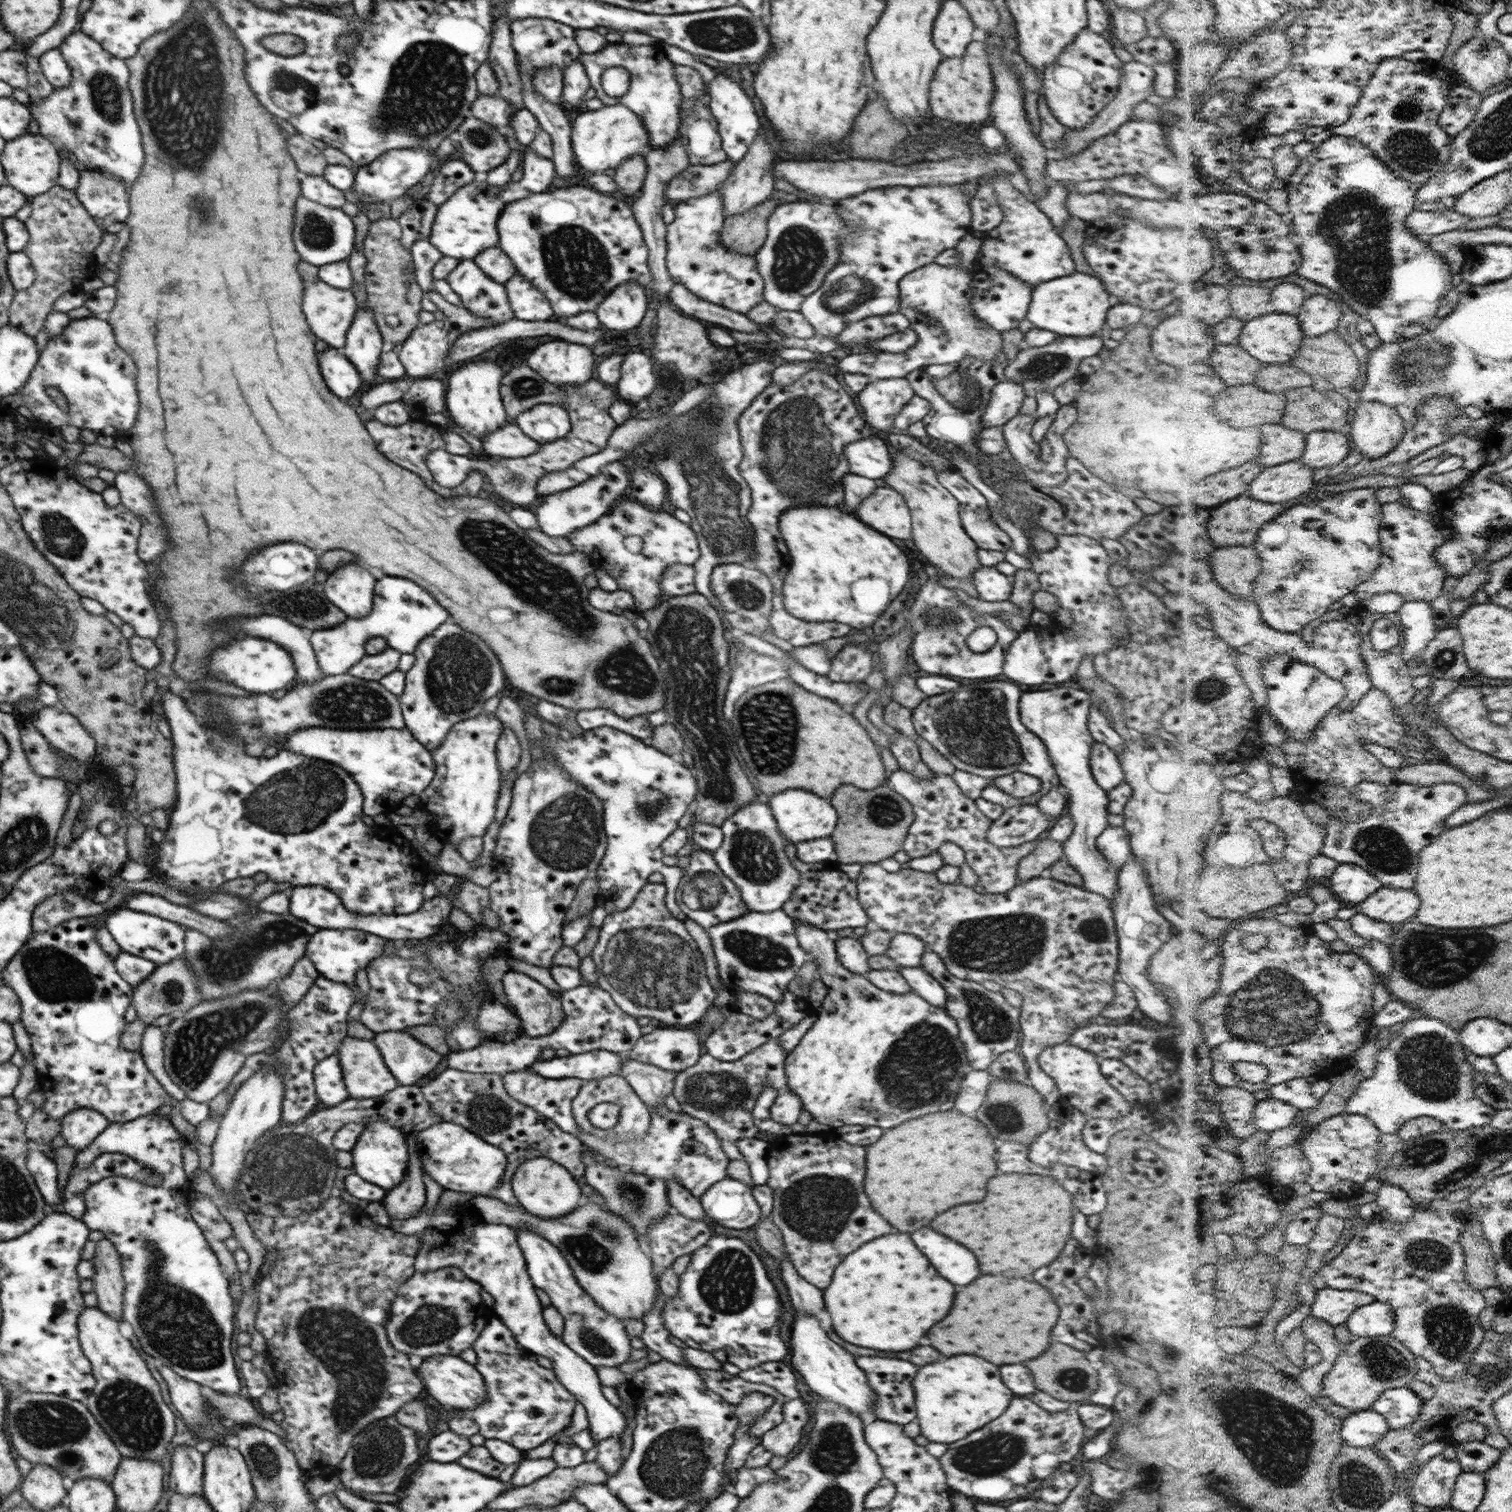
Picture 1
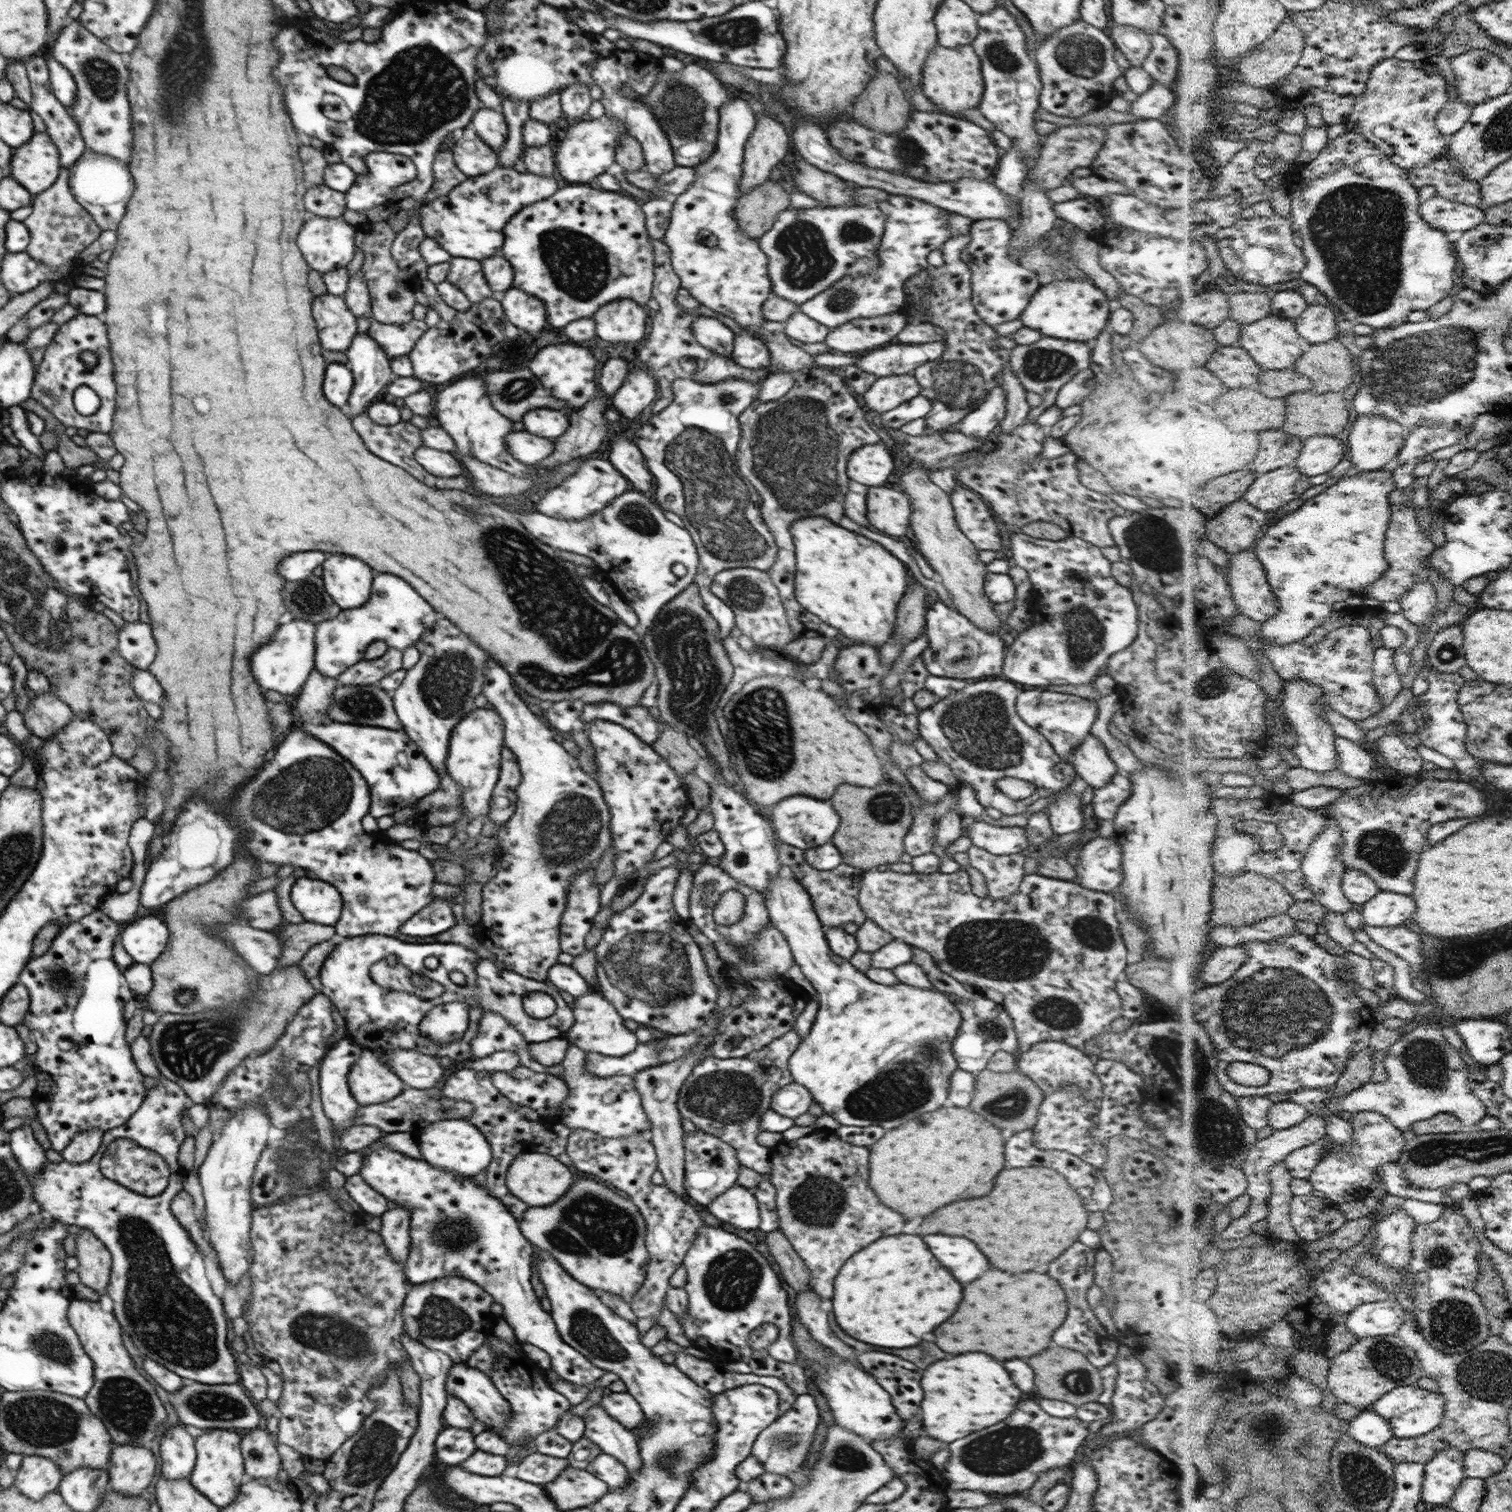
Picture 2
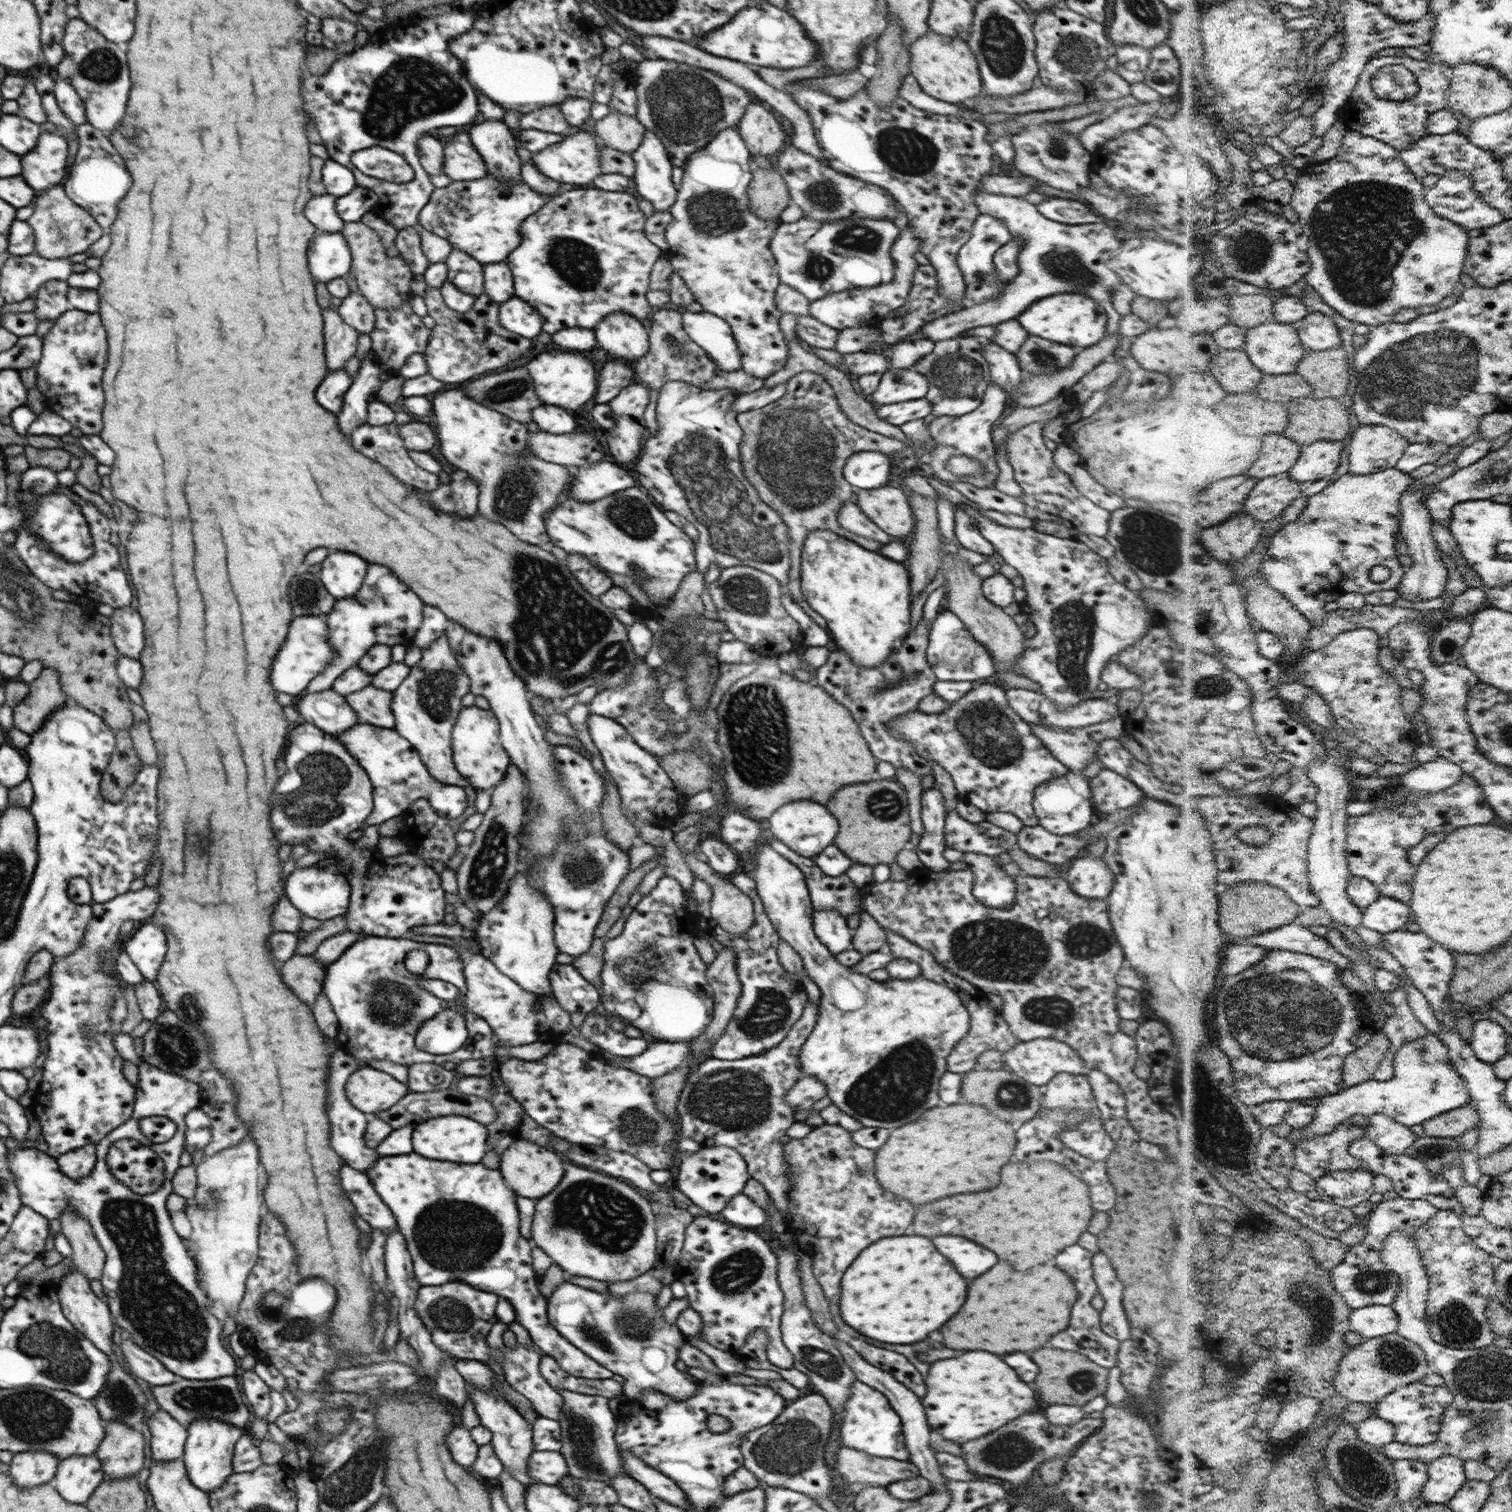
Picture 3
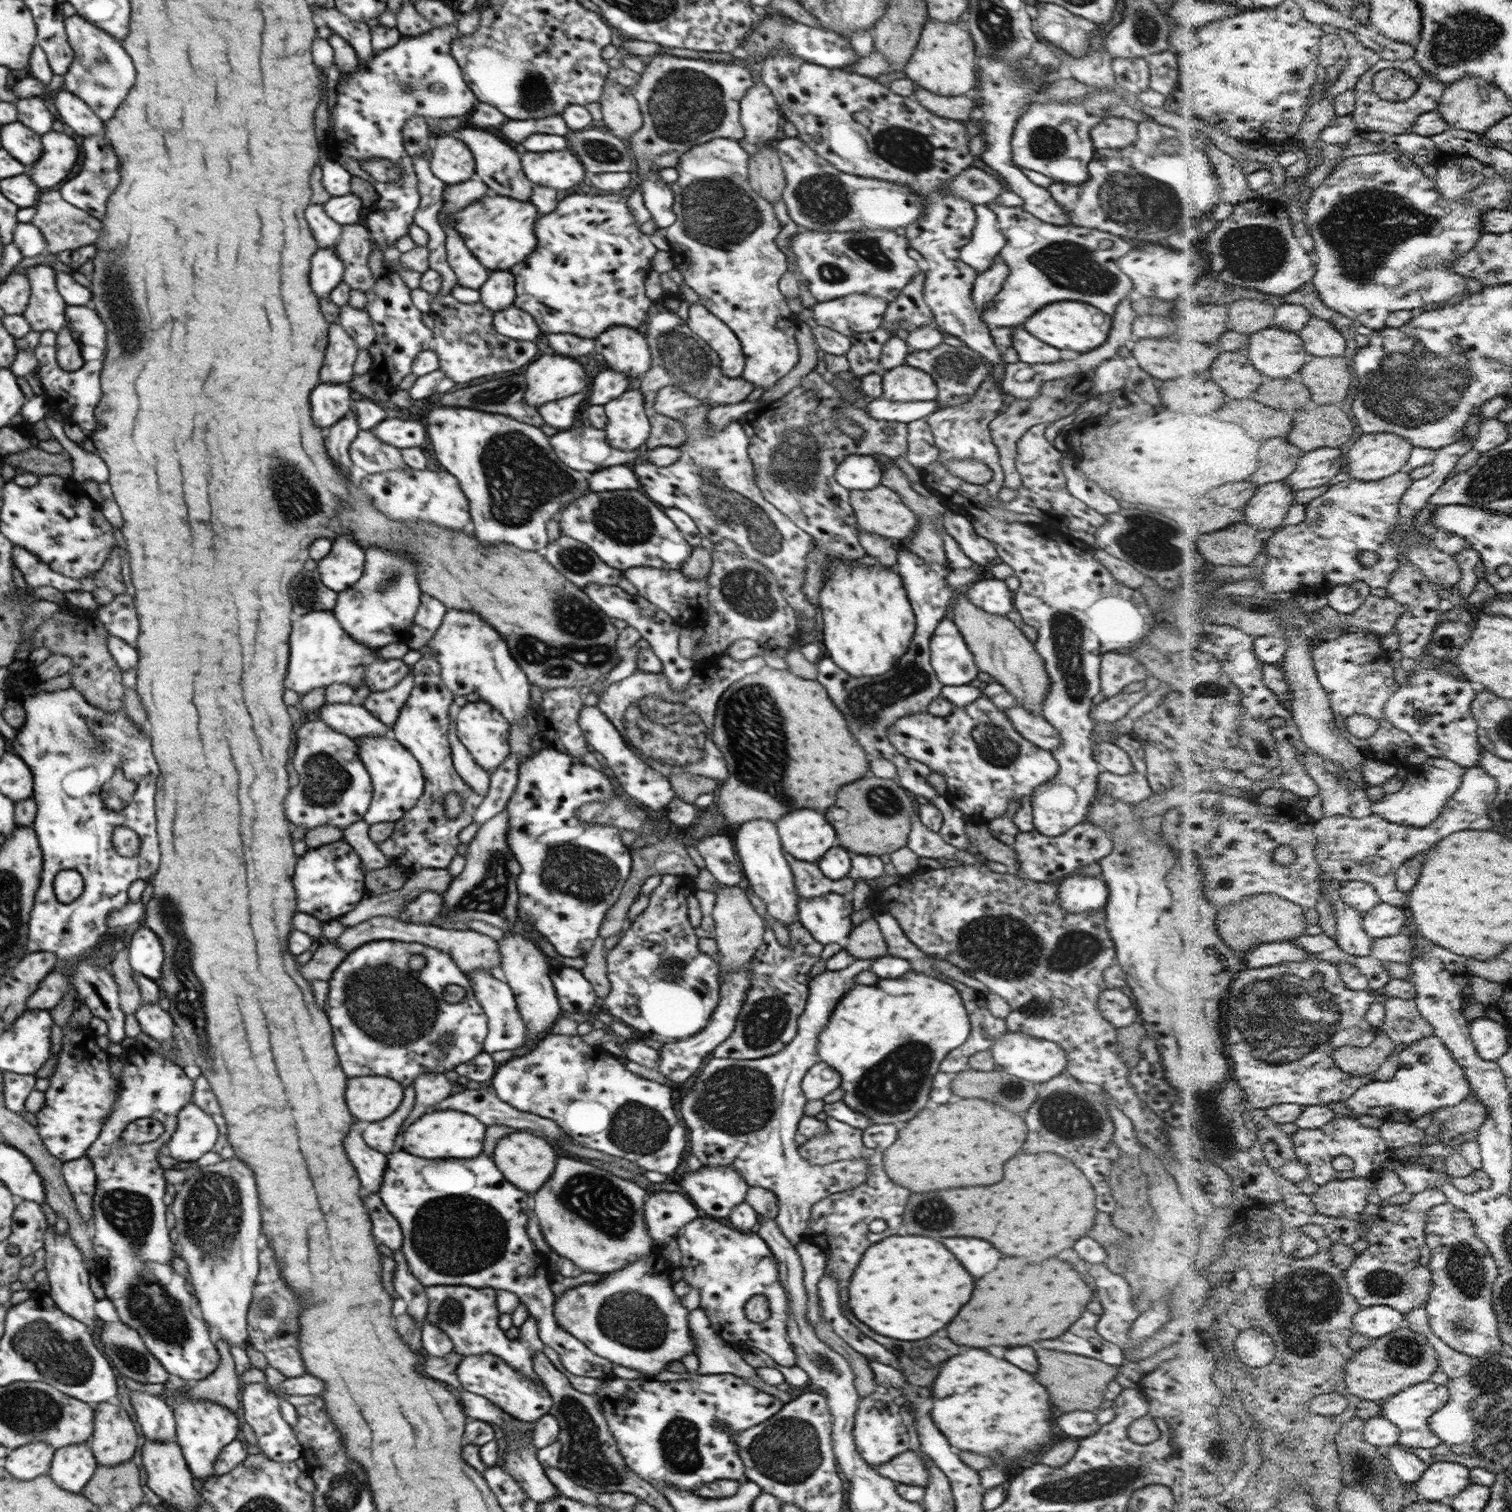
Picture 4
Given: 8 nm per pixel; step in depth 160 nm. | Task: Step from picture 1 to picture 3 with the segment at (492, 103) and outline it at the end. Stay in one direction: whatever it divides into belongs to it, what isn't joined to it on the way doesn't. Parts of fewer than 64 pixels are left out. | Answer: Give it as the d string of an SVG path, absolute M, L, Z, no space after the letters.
M483 119L471 125L468 135L483 159L486 175L498 180L520 180L521 162L515 154L515 135L502 120Z

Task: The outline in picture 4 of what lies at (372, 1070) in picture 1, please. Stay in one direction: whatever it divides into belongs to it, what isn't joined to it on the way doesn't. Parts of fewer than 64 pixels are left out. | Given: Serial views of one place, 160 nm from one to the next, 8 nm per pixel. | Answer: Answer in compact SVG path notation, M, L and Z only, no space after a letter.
M349 1078L345 1088L345 1104L351 1116L355 1116L357 1120L377 1122L395 1112L402 1099L402 1089L391 1078Z

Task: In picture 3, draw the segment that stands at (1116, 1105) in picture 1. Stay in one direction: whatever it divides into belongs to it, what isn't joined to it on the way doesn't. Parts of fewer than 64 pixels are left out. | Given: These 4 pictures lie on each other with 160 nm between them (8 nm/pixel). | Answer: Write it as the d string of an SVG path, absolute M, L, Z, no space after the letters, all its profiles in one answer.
M1034 1038L1027 1042L1018 1041L1008 1051L1002 1053L1002 1062L1005 1069L1035 1086L1046 1085L1059 1073L1072 1075L1085 1075L1087 1073L1079 1055L1070 1046L1050 1038Z

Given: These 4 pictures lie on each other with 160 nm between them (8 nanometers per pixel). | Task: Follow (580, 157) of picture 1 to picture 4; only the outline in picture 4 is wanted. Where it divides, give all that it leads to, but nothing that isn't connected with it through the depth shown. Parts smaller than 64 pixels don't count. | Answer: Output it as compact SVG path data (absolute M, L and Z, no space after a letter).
M525 152L521 154L521 170L533 185L565 190L582 182L587 172L571 152Z

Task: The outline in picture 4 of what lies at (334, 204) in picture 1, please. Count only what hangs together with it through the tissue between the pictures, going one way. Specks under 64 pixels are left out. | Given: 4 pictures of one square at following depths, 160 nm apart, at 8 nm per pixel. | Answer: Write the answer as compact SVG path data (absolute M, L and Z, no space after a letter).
M315 204L307 206L305 210L305 220L309 224L312 237L317 243L317 248L333 247L338 241L342 231L342 225L331 220L323 210L323 205Z

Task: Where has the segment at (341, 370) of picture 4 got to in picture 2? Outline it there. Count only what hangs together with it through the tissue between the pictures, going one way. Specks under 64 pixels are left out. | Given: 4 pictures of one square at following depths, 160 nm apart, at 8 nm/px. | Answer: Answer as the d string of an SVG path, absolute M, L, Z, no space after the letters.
M325 293L314 296L311 314L315 321L319 344L324 351L344 352L356 335L355 318L342 296Z

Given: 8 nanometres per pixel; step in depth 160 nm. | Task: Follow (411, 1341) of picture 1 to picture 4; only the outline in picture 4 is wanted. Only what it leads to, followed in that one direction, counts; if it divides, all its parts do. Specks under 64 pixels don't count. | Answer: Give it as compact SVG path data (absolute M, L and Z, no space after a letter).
M431 1285L424 1287L424 1291L428 1300L426 1319L450 1338L453 1350L460 1358L491 1353L495 1358L507 1363L513 1372L519 1372L523 1378L539 1381L533 1373L533 1356L529 1354L529 1348L516 1340L510 1341L504 1330L499 1328L500 1313L495 1306L495 1291L492 1288Z

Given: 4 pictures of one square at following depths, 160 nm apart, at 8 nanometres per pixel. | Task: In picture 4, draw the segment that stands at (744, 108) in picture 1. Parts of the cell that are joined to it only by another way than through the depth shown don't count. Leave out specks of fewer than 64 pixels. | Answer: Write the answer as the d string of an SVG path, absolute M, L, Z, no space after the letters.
M712 138L703 144L698 144L680 154L677 164L674 166L677 171L677 179L669 184L673 193L672 211L675 215L675 222L665 228L665 238L670 246L670 259L672 268L681 273L684 283L692 288L697 294L698 303L704 306L715 318L724 322L731 332L737 337L744 356L744 367L741 373L742 382L752 384L754 387L765 388L765 392L776 385L776 382L784 377L797 364L799 360L799 347L797 346L796 334L797 325L800 323L797 318L796 308L779 292L779 277L787 271L788 264L786 256L777 248L774 238L781 228L774 212L769 204L763 200L748 183L748 160L749 155L739 147L739 142L730 138Z

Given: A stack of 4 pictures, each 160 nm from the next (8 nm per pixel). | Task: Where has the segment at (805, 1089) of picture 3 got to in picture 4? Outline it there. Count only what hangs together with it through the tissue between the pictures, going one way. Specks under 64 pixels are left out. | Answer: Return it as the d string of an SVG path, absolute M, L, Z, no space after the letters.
M817 1061L803 1075L801 1092L807 1101L821 1099L831 1090L839 1087L840 1076L825 1063Z

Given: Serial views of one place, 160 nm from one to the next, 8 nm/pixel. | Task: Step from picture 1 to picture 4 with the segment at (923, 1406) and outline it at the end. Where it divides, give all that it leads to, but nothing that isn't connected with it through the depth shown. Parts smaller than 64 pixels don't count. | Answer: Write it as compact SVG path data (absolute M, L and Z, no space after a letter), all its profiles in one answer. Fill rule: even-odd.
M967 1348L963 1354L943 1362L931 1390L933 1408L929 1415L947 1443L956 1452L967 1450L987 1456L993 1462L992 1466L978 1472L979 1494L1001 1484L1013 1467L1011 1462L1033 1456L1041 1446L1051 1446L1060 1438L1052 1426L1047 1390L1035 1382L1031 1374L985 1350ZM999 1454L1008 1460L1007 1466L1000 1463Z

